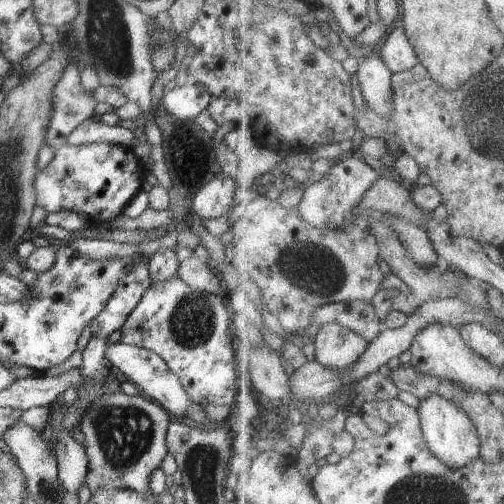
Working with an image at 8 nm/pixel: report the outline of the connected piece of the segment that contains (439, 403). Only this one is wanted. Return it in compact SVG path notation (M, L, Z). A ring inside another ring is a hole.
M432 395L421 400L418 409L421 412L425 435L431 449L449 467L459 469L481 457L483 442L479 426L463 406L445 396Z

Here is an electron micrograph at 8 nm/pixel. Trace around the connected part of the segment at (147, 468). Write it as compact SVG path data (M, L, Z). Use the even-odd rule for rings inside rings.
M120 390L99 396L93 405L85 410L79 428L85 436L83 447L89 460L85 483L88 484L90 492L107 488L130 489L148 495L154 502L158 502L158 497L150 490L149 478L152 471L160 467L162 459L168 452L165 438L171 421L172 416L164 407L142 393L130 396Z

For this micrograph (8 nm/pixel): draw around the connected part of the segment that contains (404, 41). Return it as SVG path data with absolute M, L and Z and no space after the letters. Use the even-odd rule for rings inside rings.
M405 25L391 32L380 55L395 73L410 70L421 63Z

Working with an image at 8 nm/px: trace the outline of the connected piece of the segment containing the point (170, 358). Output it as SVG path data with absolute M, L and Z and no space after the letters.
M177 276L176 279L148 287L141 301L122 325L120 341L161 356L168 368L180 379L193 403L201 404L202 401L206 401L212 405L233 407L235 400L238 400L251 418L261 416L261 407L254 394L250 369L244 373L235 357L235 348L241 333L234 324L233 309L236 304L244 304L238 295L216 296L201 290L192 290Z

